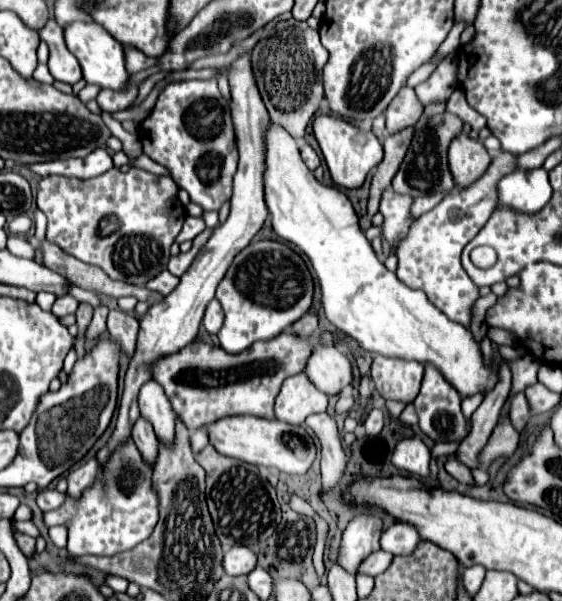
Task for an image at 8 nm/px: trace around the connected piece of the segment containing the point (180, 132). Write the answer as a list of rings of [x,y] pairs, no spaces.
[[[183,80],[169,84],[161,94],[159,100],[149,114],[141,122],[141,144],[143,152],[155,160],[157,164],[165,166],[169,170],[169,176],[175,180],[175,184],[189,192],[191,202],[203,206],[203,210],[219,210],[225,200],[231,196],[233,176],[237,170],[237,146],[235,146],[235,134],[233,134],[233,122],[231,122],[231,110],[227,100],[217,90],[217,80]]]

